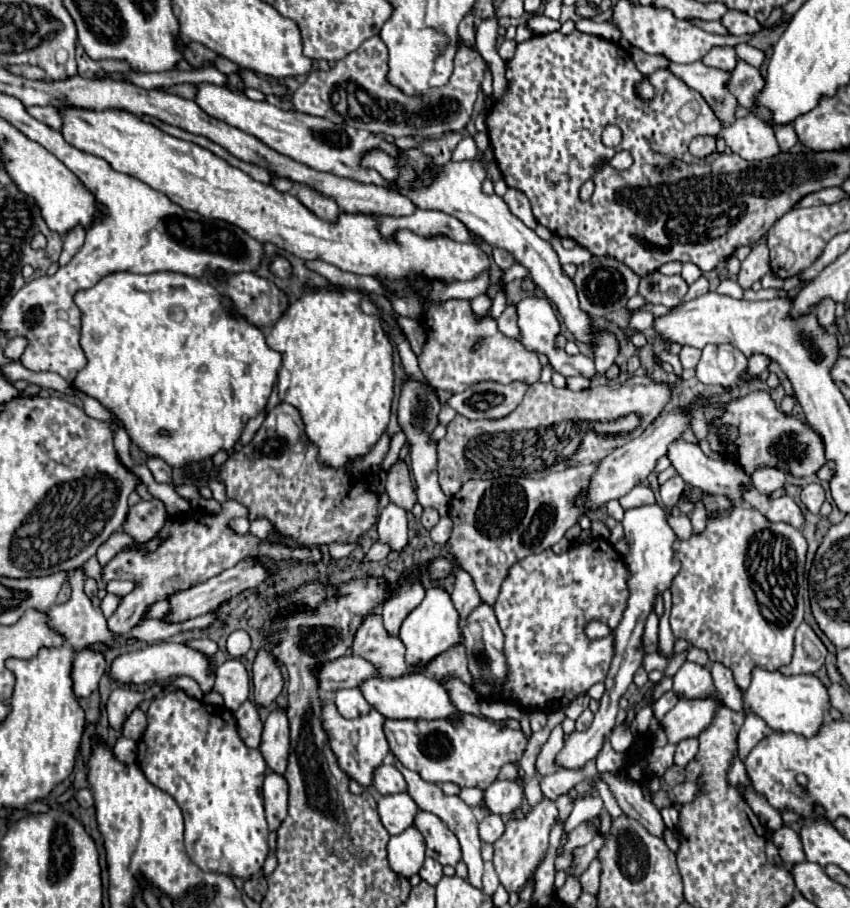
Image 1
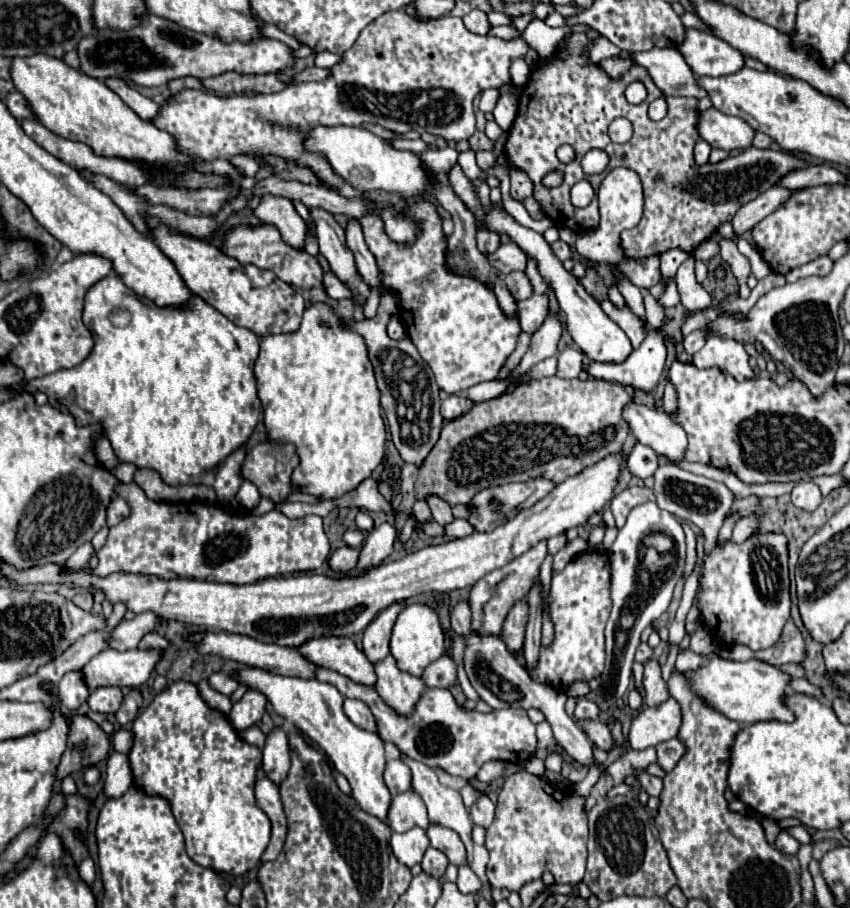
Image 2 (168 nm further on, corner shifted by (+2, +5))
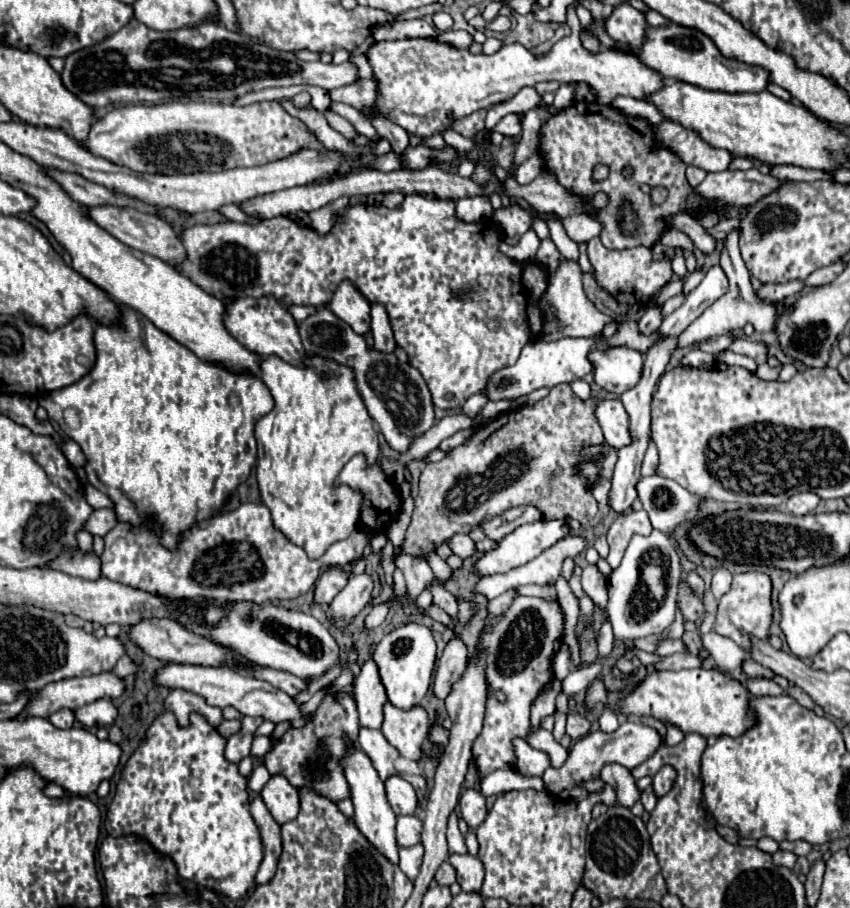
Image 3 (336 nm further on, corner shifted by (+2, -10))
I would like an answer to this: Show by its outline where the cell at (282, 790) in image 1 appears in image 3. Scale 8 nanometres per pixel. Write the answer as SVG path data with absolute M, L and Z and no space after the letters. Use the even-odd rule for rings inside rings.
M256 796L250 804L250 814L254 822L260 828L262 842L264 842L264 860L260 864L260 870L256 874L256 884L266 884L274 874L276 874L276 864L282 854L282 834L280 834L280 824L272 818L268 812L266 804L262 802L260 796Z

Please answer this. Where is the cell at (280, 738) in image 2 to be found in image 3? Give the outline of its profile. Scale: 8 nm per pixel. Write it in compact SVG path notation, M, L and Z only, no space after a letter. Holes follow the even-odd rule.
M282 774L272 776L268 784L262 788L260 796L278 824L296 818L296 812L300 808L298 790Z

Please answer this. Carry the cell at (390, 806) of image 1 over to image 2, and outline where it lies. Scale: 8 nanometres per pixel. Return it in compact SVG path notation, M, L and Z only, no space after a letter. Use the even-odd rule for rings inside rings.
M414 791L400 793L392 797L390 811L388 811L388 825L392 831L408 831L412 827L426 829L430 825L424 801Z

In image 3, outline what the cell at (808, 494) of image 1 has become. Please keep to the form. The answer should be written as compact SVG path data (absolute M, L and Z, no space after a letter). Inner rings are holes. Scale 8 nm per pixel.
M800 492L800 494L794 494L788 504L786 504L786 510L794 516L806 516L806 514L812 514L816 510L816 506L820 504L820 498L812 492Z

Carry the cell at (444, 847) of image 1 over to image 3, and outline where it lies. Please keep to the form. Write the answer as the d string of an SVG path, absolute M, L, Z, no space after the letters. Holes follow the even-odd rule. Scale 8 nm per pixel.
M452 854L448 856L448 862L454 866L456 876L458 876L458 884L462 886L464 892L478 892L480 884L484 880L484 868L480 864L478 858L470 856L470 854Z

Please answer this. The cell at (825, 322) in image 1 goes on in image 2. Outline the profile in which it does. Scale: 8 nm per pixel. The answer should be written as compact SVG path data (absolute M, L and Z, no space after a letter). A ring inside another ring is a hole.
M822 255L822 257L810 261L810 263L802 265L802 267L798 267L798 269L792 269L786 275L786 283L794 283L794 281L798 281L802 277L810 277L810 275L820 275L820 277L822 275L828 275L832 271L832 263L834 261L828 255Z

